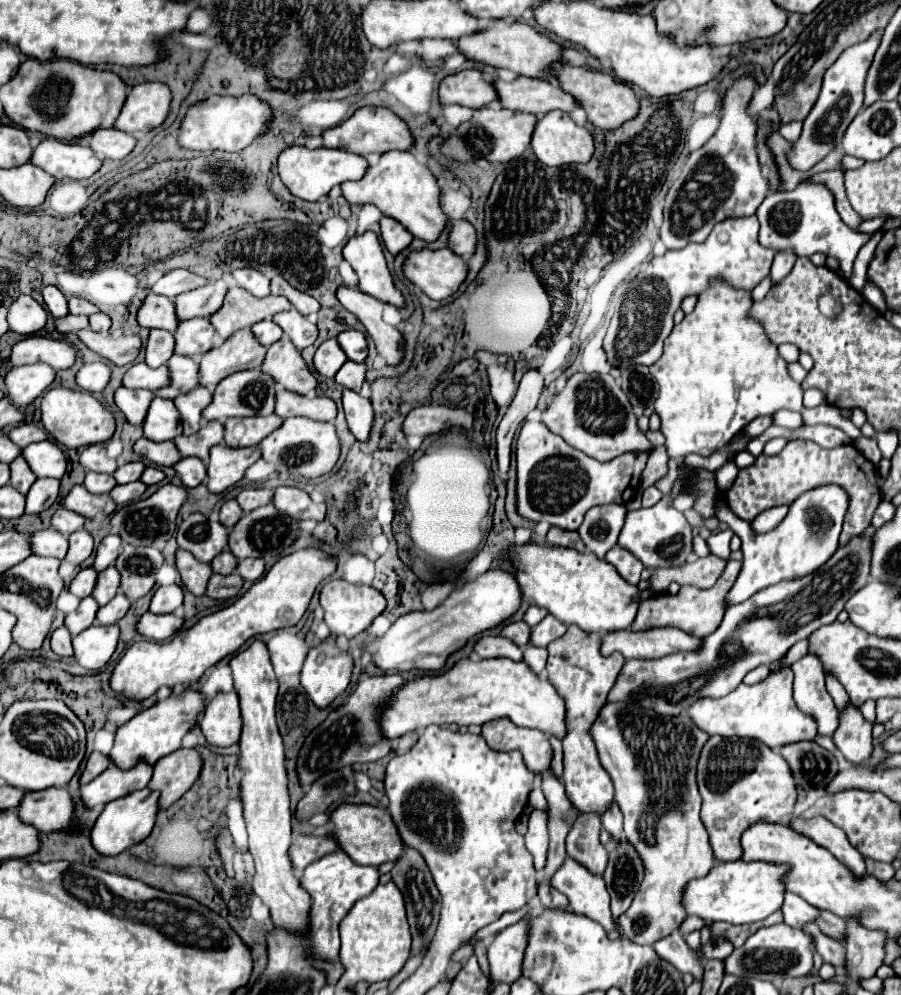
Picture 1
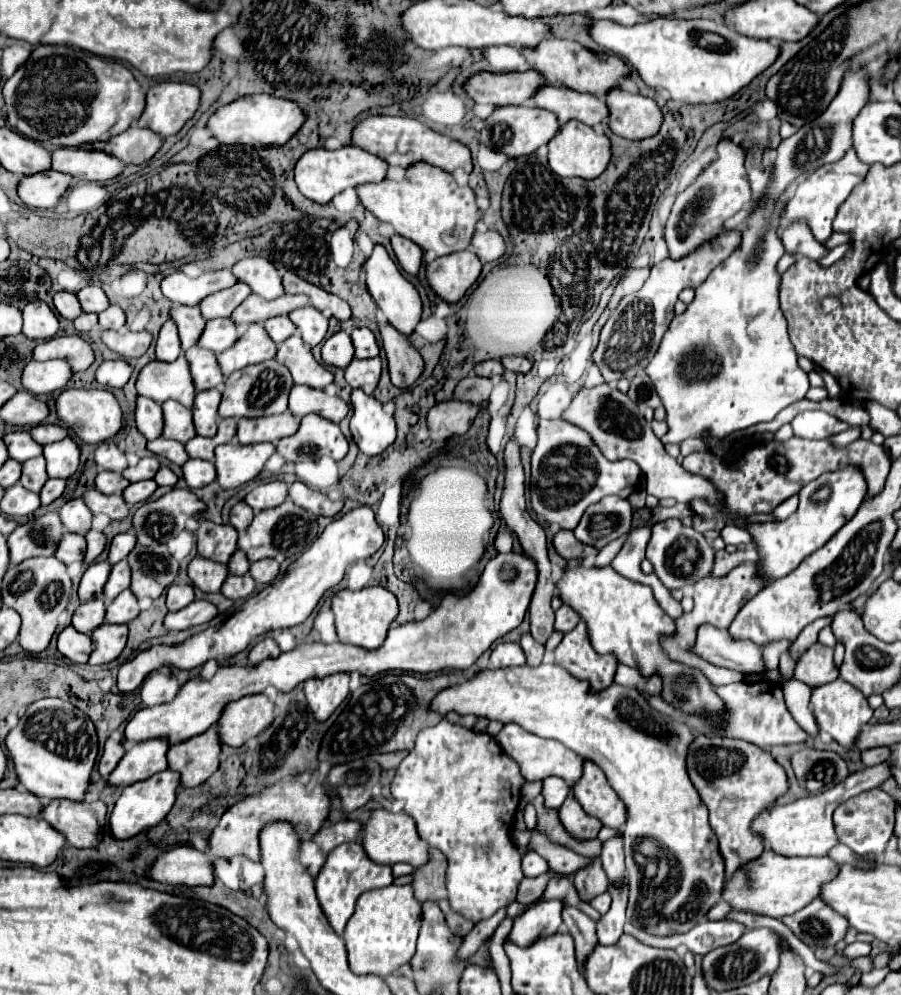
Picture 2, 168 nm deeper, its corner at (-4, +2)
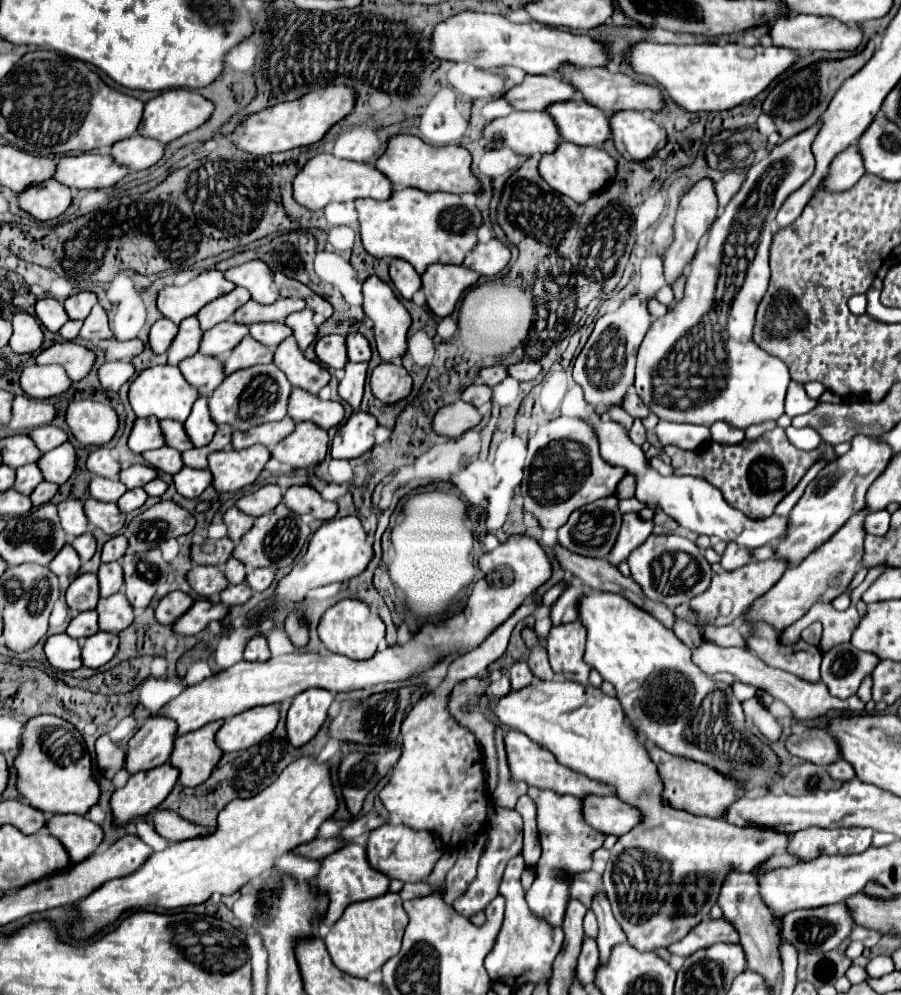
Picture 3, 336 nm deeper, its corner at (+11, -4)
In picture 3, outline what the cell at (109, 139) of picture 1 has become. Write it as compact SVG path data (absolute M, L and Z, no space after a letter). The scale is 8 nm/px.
M136 134L120 144L114 144L108 152L112 152L112 158L116 158L120 164L128 164L132 170L146 170L160 162L164 156L164 144Z

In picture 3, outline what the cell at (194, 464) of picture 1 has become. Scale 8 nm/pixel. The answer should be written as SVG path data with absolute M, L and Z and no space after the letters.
M184 466L178 474L174 474L174 484L178 494L184 498L198 498L212 484L212 472Z

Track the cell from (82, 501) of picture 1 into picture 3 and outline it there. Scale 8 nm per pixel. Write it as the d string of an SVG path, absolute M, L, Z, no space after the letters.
M88 498L84 502L84 512L92 526L104 530L110 536L118 534L126 522L126 518L122 516L122 512L116 504L106 504L106 502L100 502L94 498Z

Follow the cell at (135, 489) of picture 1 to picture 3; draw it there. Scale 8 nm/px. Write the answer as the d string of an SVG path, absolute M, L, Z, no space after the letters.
M134 488L134 490L128 490L124 496L120 496L118 508L122 512L132 512L132 510L138 510L146 500L148 500L148 494L144 492L144 488Z

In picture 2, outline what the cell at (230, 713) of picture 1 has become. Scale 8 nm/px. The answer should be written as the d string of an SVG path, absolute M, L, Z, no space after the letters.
M263 694L243 696L229 702L215 728L219 740L227 746L243 746L245 740L257 736L273 722L273 702Z

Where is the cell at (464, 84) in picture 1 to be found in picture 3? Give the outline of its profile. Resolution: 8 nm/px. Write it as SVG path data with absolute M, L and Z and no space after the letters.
M558 74L528 76L524 84L508 90L504 96L516 110L546 110L550 104L576 98L576 88Z

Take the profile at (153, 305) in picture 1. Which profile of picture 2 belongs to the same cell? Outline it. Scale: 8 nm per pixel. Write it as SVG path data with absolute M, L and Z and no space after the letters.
M173 306L169 312L169 318L177 324L179 336L181 336L181 348L191 348L199 334L203 332L203 316L199 314L197 306Z

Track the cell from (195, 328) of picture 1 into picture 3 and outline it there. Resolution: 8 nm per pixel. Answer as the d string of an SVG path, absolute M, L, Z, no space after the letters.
M232 320L220 322L216 328L204 332L200 352L208 354L208 356L226 358L242 342L242 338L246 334L248 334L246 324L238 324L238 322L232 322Z

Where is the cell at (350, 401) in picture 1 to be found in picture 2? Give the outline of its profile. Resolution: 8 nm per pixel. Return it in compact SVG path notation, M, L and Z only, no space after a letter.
M357 388L351 392L351 406L351 434L363 454L377 456L393 444L395 420L375 396L367 396Z

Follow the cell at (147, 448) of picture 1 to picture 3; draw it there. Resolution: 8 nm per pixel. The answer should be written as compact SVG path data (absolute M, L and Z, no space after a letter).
M162 446L162 448L156 448L156 450L148 450L142 456L144 456L144 460L152 468L158 468L158 470L168 472L168 474L176 474L184 466L182 454L178 450L174 450L174 448L170 448L170 446Z

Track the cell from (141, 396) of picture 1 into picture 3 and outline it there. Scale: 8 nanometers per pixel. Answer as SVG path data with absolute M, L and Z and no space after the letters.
M138 418L132 434L128 438L128 446L132 452L142 454L146 450L154 450L154 448L162 448L166 444L162 428L158 424L156 418Z

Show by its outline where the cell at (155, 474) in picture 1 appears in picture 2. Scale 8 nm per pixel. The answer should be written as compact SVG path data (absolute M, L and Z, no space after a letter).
M161 466L159 468L159 472L155 474L155 478L153 478L159 486L175 486L175 482L177 482L177 476L167 468L167 466Z

